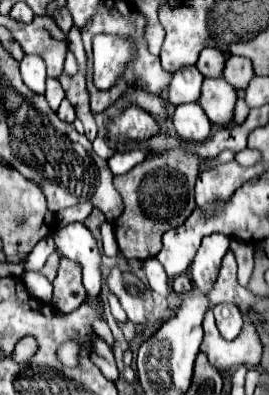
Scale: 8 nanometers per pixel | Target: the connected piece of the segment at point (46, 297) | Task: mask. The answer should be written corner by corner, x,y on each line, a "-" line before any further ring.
23,272
23,284
29,290
29,294
45,304
51,304
53,300
53,284
39,272

